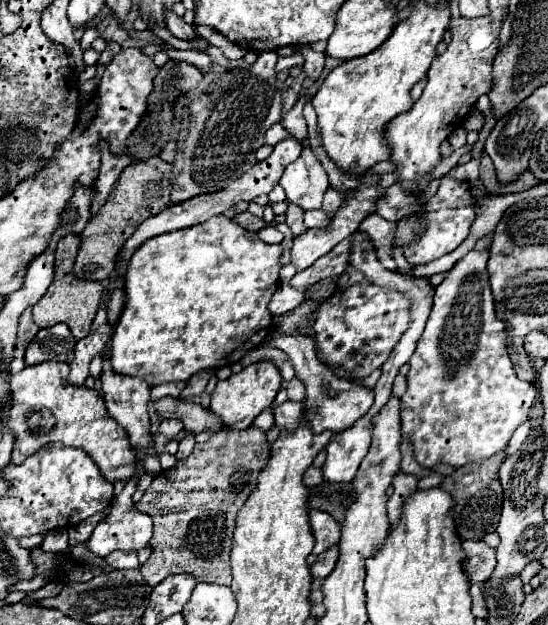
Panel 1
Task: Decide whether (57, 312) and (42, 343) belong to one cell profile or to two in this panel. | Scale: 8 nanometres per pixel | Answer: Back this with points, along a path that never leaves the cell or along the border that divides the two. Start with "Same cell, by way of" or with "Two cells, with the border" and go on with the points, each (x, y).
Two cells, with the border (42, 329), (51, 328), (51, 326), (54, 326), (55, 324), (65, 323), (71, 329), (73, 336), (76, 338), (76, 341)

